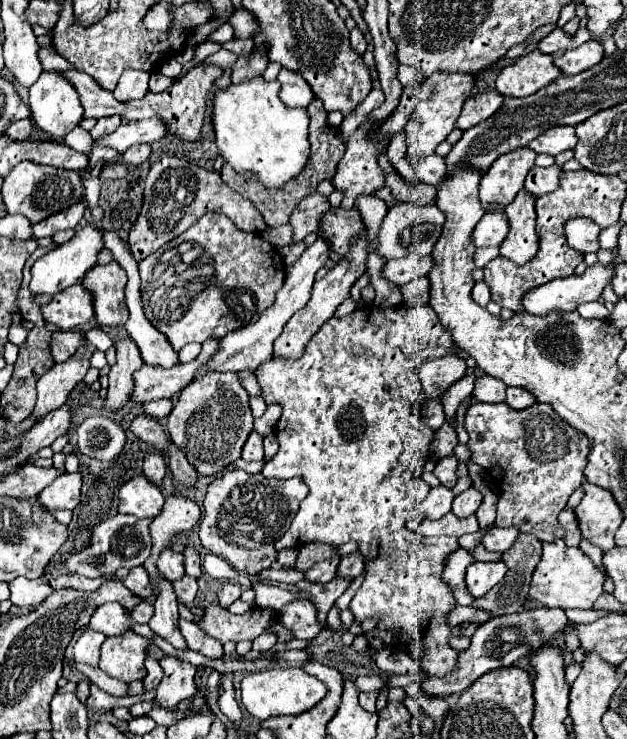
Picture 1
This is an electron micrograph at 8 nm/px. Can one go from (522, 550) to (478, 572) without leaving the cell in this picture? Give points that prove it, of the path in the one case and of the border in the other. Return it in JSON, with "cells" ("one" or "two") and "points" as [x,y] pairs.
{"cells":"two","points":[[476,598],[483,597],[483,595],[486,595],[493,587],[495,587],[495,585],[498,585],[506,577],[508,569],[502,560]]}

